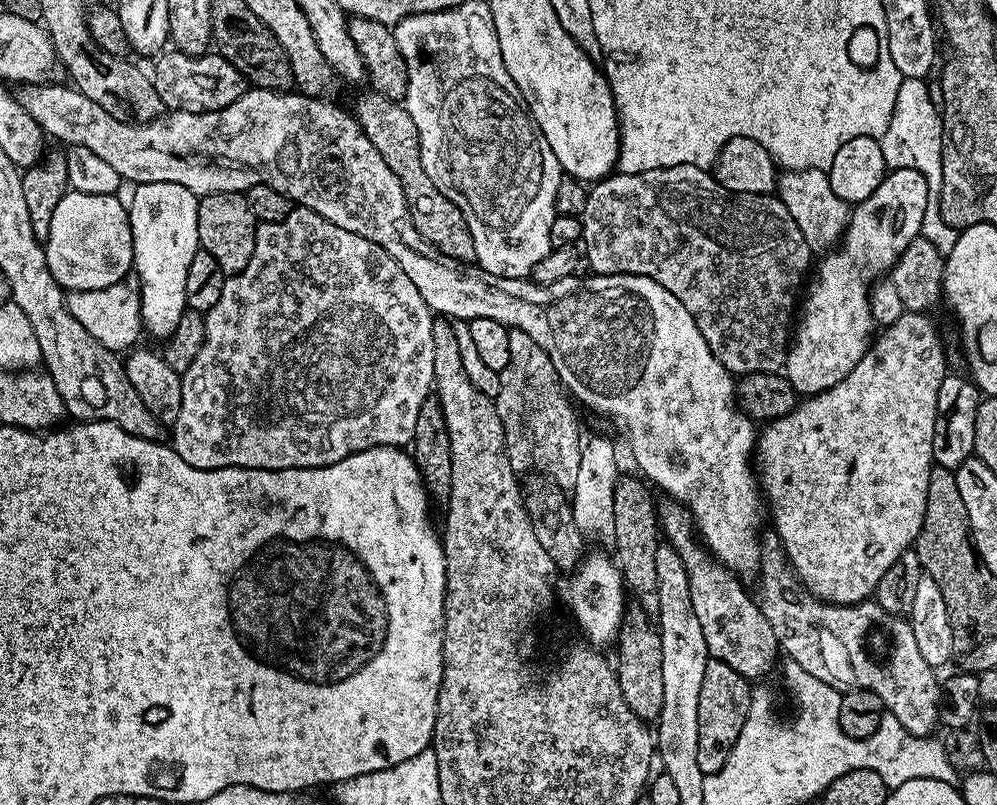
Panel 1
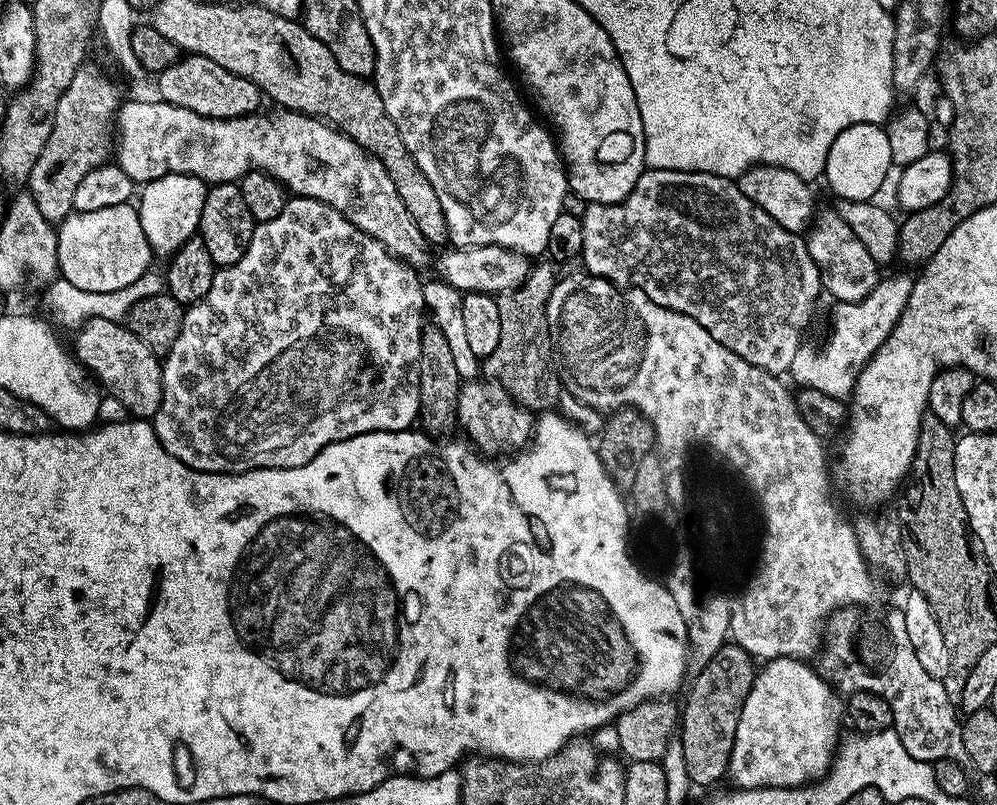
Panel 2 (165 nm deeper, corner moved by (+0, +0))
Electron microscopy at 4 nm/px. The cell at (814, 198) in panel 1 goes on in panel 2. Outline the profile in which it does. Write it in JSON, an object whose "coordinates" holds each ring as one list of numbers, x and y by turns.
{"coordinates":[[836,211,823,212,819,213,806,236,808,253,810,258,814,258,814,266,818,266,820,271,820,287,827,295,829,292,833,296,833,301,858,303,879,283,882,277,881,269,874,262,874,258,870,258,866,246,858,242,854,230,846,226,846,222]]}

